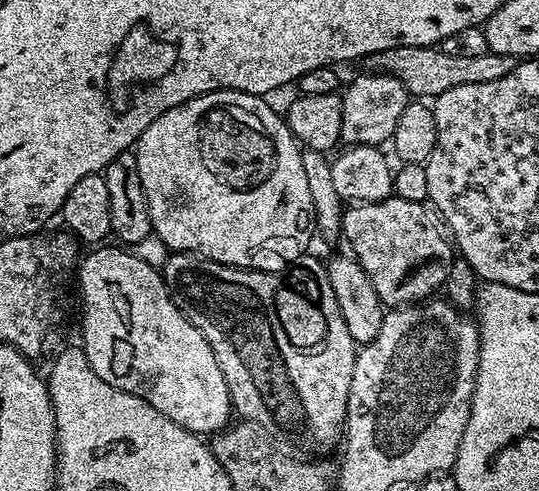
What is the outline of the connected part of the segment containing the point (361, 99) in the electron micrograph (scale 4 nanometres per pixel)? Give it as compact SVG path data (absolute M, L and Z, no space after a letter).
M358 73L358 76L347 85L342 97L342 137L343 144L355 147L368 145L382 147L394 138L396 121L404 113L408 102L408 93L396 77L377 73Z

